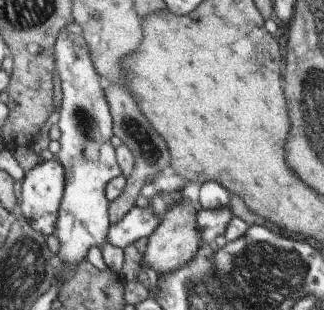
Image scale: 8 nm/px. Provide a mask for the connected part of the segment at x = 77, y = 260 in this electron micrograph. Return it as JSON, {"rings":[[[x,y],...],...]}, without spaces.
{"rings":[[[77,21],[59,33],[55,57],[63,93],[57,121],[60,129],[60,151],[57,154],[58,160],[67,171],[66,196],[63,197],[59,223],[55,229],[56,239],[61,243],[61,251],[56,257],[57,264],[61,262],[57,281],[62,287],[83,260],[88,259],[87,254],[94,245],[101,247],[105,263],[110,270],[118,274],[123,271],[126,253],[123,248],[107,241],[111,229],[107,185],[122,173],[117,163],[116,148],[111,143],[114,135],[114,115],[111,113],[105,89],[101,88],[101,75],[95,66],[94,54],[87,43],[85,31]]]}

